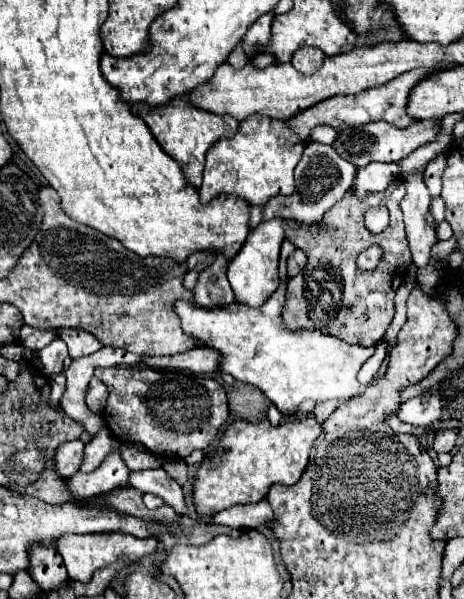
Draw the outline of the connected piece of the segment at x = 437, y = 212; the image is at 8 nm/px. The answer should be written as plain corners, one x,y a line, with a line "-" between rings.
441,196
431,200
431,214
435,218
435,228
437,228
441,224
441,220
443,220
443,214
445,214
445,202
443,202

